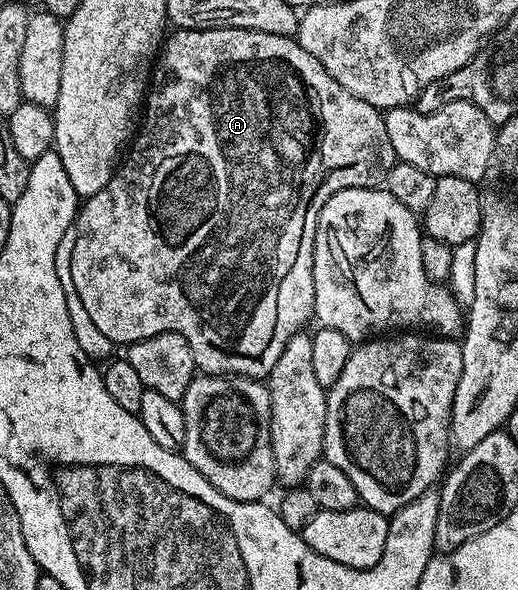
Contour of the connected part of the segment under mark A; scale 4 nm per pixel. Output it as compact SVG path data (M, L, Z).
M231 27L215 28L214 30L174 29L166 37L151 71L151 85L148 87L147 97L143 103L143 117L140 119L139 129L136 131L127 153L124 155L123 161L114 170L113 179L110 180L109 184L103 187L95 196L84 199L83 205L78 209L75 229L72 231L75 236L75 244L68 247L67 250L71 260L71 268L69 269L71 284L75 284L75 292L79 292L79 300L83 300L83 308L87 308L87 316L91 316L95 328L99 328L99 332L103 332L103 336L107 336L107 340L111 340L115 344L138 342L160 334L178 334L183 336L183 340L187 340L187 344L191 348L191 356L201 374L223 374L238 378L256 378L258 380L268 379L271 368L275 368L275 363L279 360L283 348L287 348L287 340L291 340L291 336L302 333L308 327L305 325L308 324L309 318L311 322L314 317L314 234L317 227L317 217L323 208L323 204L327 204L327 200L331 200L331 196L335 196L335 192L340 190L363 188L364 186L370 188L380 187L389 175L389 169L393 167L394 161L395 155L391 148L391 139L387 137L387 128L385 127L382 111L377 110L371 104L367 104L367 100L359 100L351 92L347 92L347 88L343 88L343 84L339 84L339 80L335 80L335 76L331 76L331 72L327 72L327 68L323 68L323 64L319 64L319 60L315 60L315 56L311 56L311 52L307 52L307 48L303 48L298 44L296 37L271 35L270 32L247 31L243 28Z

